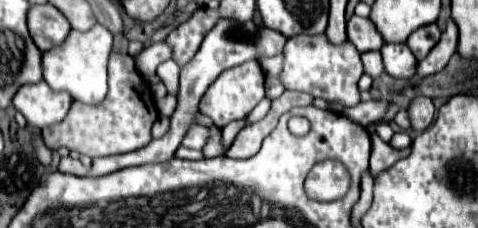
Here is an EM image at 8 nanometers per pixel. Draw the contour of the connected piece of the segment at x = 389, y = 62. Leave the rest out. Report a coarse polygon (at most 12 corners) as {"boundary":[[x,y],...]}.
{"boundary":[[407,44],[381,48],[385,72],[411,78],[417,60]]}

